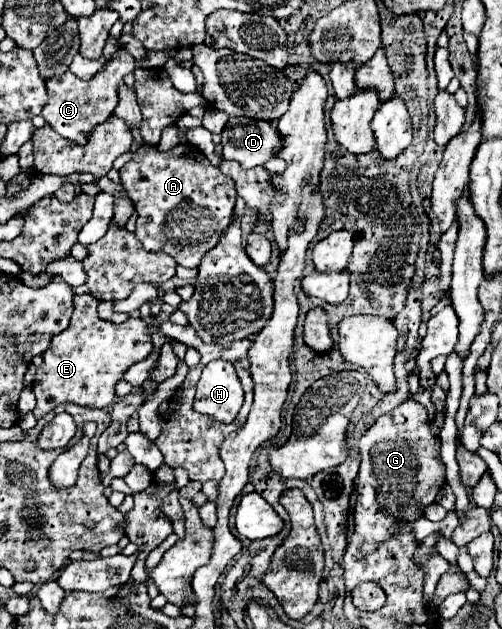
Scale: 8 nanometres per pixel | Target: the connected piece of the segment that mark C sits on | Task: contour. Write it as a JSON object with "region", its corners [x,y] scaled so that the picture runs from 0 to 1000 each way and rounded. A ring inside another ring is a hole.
{"region":[[[235,76],[223,92],[191,114],[179,127],[159,127],[143,114],[127,114],[124,121],[104,121],[92,127],[96,143],[96,165],[84,175],[88,191],[120,213],[147,226],[163,223],[163,210],[187,207],[195,197],[219,188],[235,165],[235,134],[247,127],[251,118],[263,118],[271,108],[267,89],[251,76]]]}

